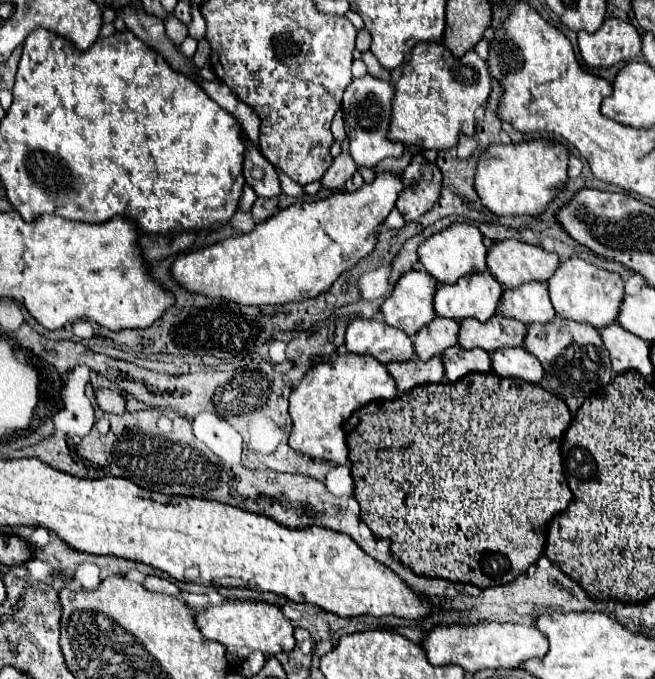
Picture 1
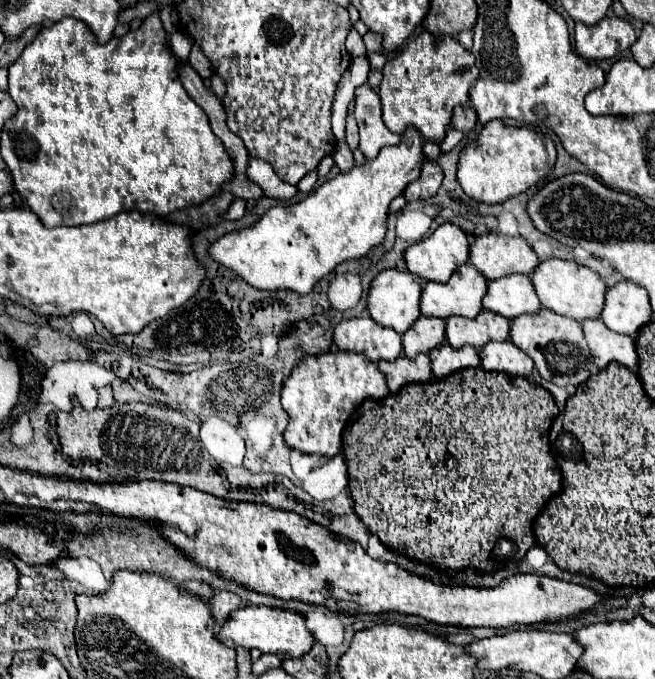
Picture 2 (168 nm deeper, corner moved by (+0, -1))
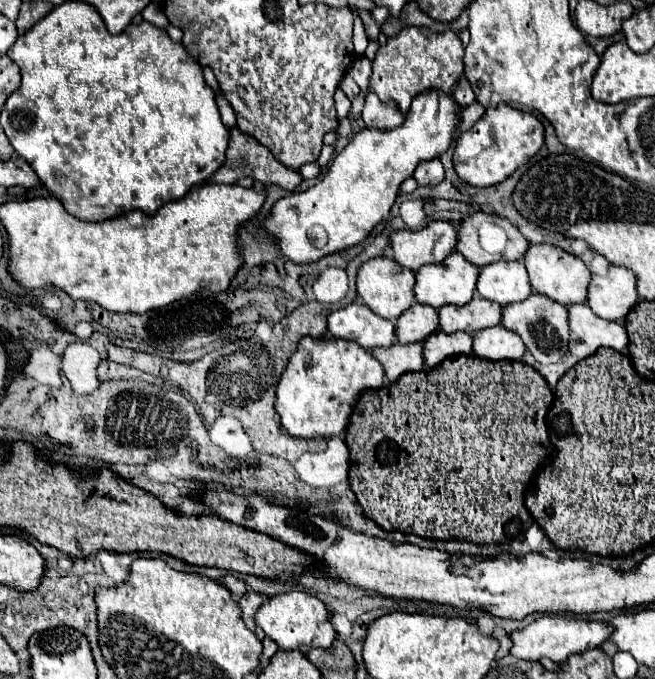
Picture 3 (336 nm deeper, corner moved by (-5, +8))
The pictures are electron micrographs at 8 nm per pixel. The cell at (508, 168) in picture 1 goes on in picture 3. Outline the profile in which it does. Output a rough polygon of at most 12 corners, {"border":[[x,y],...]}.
{"border":[[508,104],[458,136],[470,186],[504,182],[544,146],[544,126]]}

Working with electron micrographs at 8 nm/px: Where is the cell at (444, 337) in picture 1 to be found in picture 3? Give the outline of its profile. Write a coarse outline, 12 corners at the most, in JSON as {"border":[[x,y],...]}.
{"border":[[414,302],[396,322],[402,344],[438,330],[438,310]]}

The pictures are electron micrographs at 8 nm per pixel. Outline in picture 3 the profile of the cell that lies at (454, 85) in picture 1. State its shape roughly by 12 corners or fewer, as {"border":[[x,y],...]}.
{"border":[[404,28],[376,52],[370,87],[408,112],[452,92],[464,46],[452,30]]}

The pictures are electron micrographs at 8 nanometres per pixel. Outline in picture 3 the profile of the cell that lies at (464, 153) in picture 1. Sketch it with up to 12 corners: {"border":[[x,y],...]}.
{"border":[[462,76],[454,88],[454,100],[466,108],[476,98],[472,86]]}

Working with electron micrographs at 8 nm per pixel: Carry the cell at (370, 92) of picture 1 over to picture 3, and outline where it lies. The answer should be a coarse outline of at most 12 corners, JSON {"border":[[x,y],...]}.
{"border":[[374,92],[366,96],[362,120],[366,128],[392,130],[404,116],[386,106]]}

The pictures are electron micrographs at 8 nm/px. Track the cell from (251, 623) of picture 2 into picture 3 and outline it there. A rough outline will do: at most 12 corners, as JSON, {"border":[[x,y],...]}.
{"border":[[312,594],[270,596],[254,616],[280,650],[308,654],[336,638]]}

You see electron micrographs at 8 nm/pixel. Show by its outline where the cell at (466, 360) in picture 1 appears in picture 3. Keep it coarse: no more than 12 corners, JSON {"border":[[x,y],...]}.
{"border":[[436,330],[424,342],[424,360],[472,354],[472,336]]}

